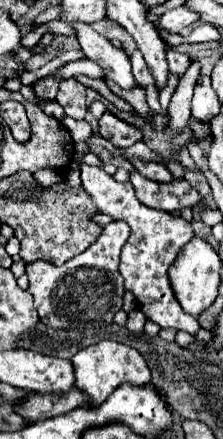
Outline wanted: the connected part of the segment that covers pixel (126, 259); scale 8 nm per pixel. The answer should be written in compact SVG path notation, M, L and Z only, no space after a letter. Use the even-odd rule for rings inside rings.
M81 164L81 180L83 180L85 192L89 194L91 202L97 204L99 212L109 214L113 220L123 220L131 228L131 236L121 250L119 272L125 278L125 290L137 296L141 312L149 320L157 322L161 328L175 328L175 330L185 330L189 334L197 334L201 328L197 318L187 316L187 312L183 312L167 278L169 266L173 264L181 248L193 238L191 224L187 224L181 216L175 218L169 212L139 204L135 190L131 188L131 182L123 182L123 184L115 182L113 176L103 172L103 168Z

